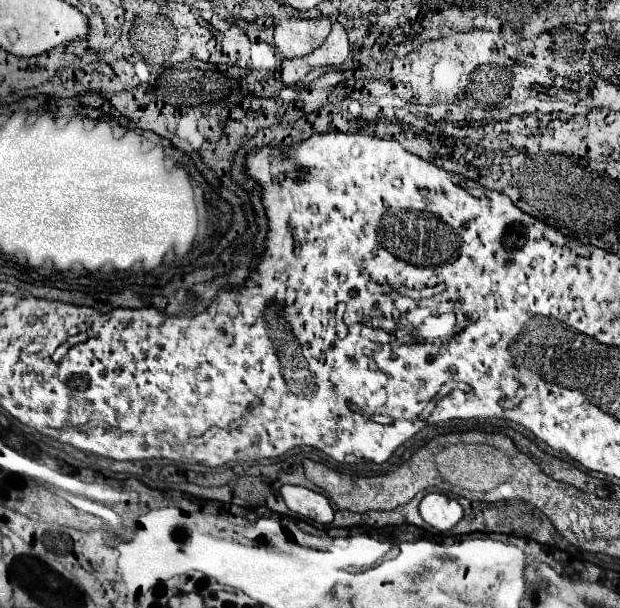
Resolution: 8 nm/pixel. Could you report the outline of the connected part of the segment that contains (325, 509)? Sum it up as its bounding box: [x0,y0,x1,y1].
[281,484,333,524]

